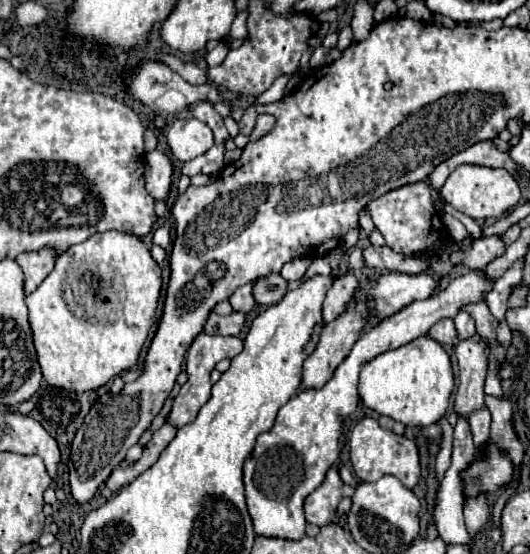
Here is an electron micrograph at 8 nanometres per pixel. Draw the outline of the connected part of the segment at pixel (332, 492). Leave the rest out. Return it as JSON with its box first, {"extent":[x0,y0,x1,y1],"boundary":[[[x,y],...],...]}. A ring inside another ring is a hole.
{"extent":[304,467,342,527],"boundary":[[[332,467],[326,473],[324,483],[316,491],[312,491],[304,501],[306,521],[318,527],[332,523],[340,499],[342,499],[342,481],[338,475],[338,467]]]}

